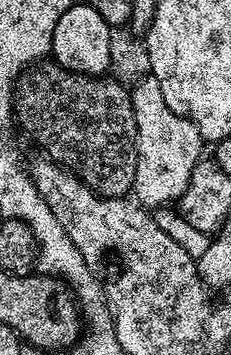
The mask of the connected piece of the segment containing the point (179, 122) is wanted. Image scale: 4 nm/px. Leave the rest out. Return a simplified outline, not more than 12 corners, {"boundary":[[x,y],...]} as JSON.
{"boundary":[[152,76],[131,95],[132,193],[146,208],[181,199],[203,139],[167,108]]}

